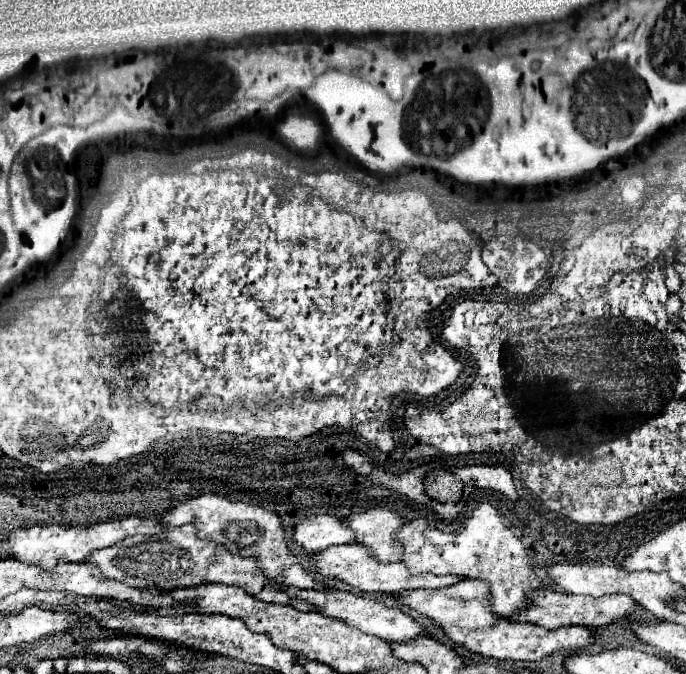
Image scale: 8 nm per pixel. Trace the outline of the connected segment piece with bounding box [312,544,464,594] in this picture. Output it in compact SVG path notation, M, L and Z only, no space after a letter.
M342 544L342 546L330 546L318 554L312 556L314 562L314 570L322 574L322 578L334 578L338 582L344 582L356 590L362 592L384 592L384 594L402 594L406 590L418 590L418 588L444 588L450 584L456 584L458 580L464 578L456 578L456 576L436 576L436 574L418 574L412 576L408 574L408 568L398 562L398 564L382 564L376 562L374 558L368 558L368 552L364 550L364 546L356 546L356 544Z

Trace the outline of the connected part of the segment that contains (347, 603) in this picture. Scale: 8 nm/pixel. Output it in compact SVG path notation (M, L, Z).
M278 586L278 590L284 590L288 596L294 596L298 600L304 600L308 604L314 604L316 608L320 608L318 612L326 618L334 618L334 620L340 620L352 628L358 628L362 630L364 634L372 634L372 636L378 636L386 642L394 640L394 642L404 642L404 640L410 640L414 638L416 634L424 634L422 626L412 620L408 614L404 614L402 610L398 608L388 608L386 604L380 604L376 600L370 600L370 598L362 598L362 596L356 596L352 592L340 592L340 590L298 590L298 588L286 588L286 586Z

